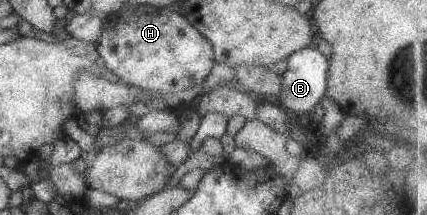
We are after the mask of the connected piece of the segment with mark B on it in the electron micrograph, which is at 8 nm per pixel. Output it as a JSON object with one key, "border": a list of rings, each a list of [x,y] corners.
{"border":[[[303,48],[287,60],[287,69],[280,75],[280,91],[274,96],[294,115],[311,111],[326,91],[329,57],[317,49]]]}

